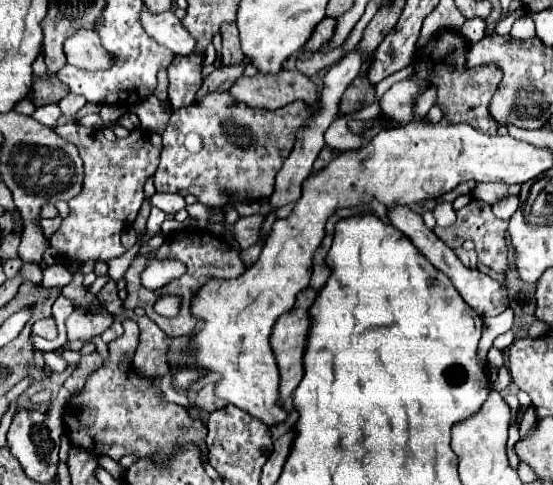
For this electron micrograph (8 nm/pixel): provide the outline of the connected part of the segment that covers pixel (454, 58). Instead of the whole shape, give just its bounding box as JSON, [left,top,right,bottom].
[417,30,501,134]

